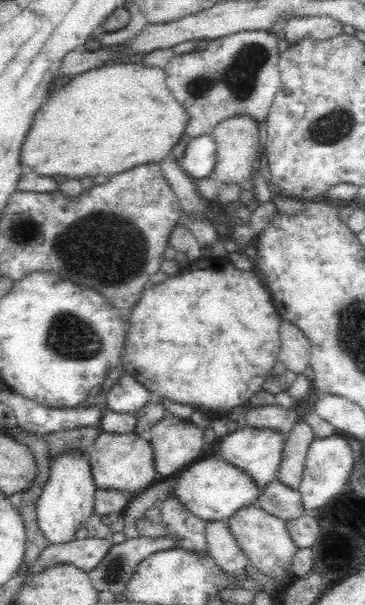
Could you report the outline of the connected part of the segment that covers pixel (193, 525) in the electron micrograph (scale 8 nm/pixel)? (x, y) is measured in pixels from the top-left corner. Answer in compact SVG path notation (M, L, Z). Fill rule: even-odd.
M173 495L162 499L158 506L162 514L162 524L170 533L187 542L198 554L207 551L206 521L188 511Z

